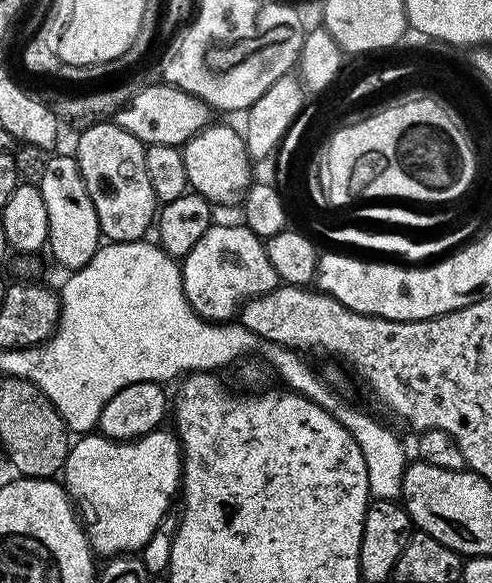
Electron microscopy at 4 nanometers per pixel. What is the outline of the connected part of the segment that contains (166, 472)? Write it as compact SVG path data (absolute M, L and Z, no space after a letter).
M162 431L149 432L147 436L140 436L136 440L109 440L107 436L101 434L82 434L71 443L70 452L67 454L67 460L64 462L60 473L60 480L67 494L70 495L70 499L76 505L76 511L86 529L86 536L90 540L90 547L99 557L111 558L123 554L137 553L146 545L148 538L152 538L152 530L156 530L156 526L160 526L160 522L171 511L170 496L177 497L179 495L182 483L182 445L173 431Z

